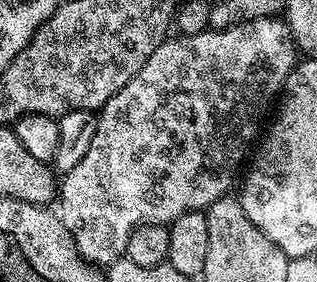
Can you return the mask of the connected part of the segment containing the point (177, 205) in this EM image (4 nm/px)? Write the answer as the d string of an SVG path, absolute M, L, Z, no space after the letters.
M265 16L264 18L256 18L255 20L249 20L243 24L231 24L229 28L210 28L205 32L200 34L188 34L187 36L181 34L174 34L167 38L160 46L156 46L156 50L152 54L152 58L148 58L148 62L144 62L144 66L140 66L140 70L134 77L132 77L129 82L120 89L115 96L108 98L108 102L100 109L97 113L98 121L96 122L96 134L92 138L92 146L88 146L88 154L84 154L84 158L80 158L80 162L76 162L76 166L73 170L65 173L60 180L60 198L62 194L62 208L60 207L60 215L64 226L72 234L72 238L76 242L76 250L82 255L83 260L91 266L109 266L117 262L117 260L123 259L126 255L126 247L128 246L128 238L134 231L140 227L142 224L164 224L171 225L175 220L179 220L185 212L197 212L199 210L205 210L212 206L212 202L216 202L221 196L227 195L231 191L230 188L239 179L240 173L243 171L244 165L247 163L246 151L251 148L252 145L259 139L260 133L264 128L264 121L267 119L266 111L270 107L273 109L275 107L276 101L281 97L285 87L286 79L289 74L295 68L300 60L300 53L297 46L294 44L294 40L290 36L290 28L286 25L285 19L279 18L278 16Z

